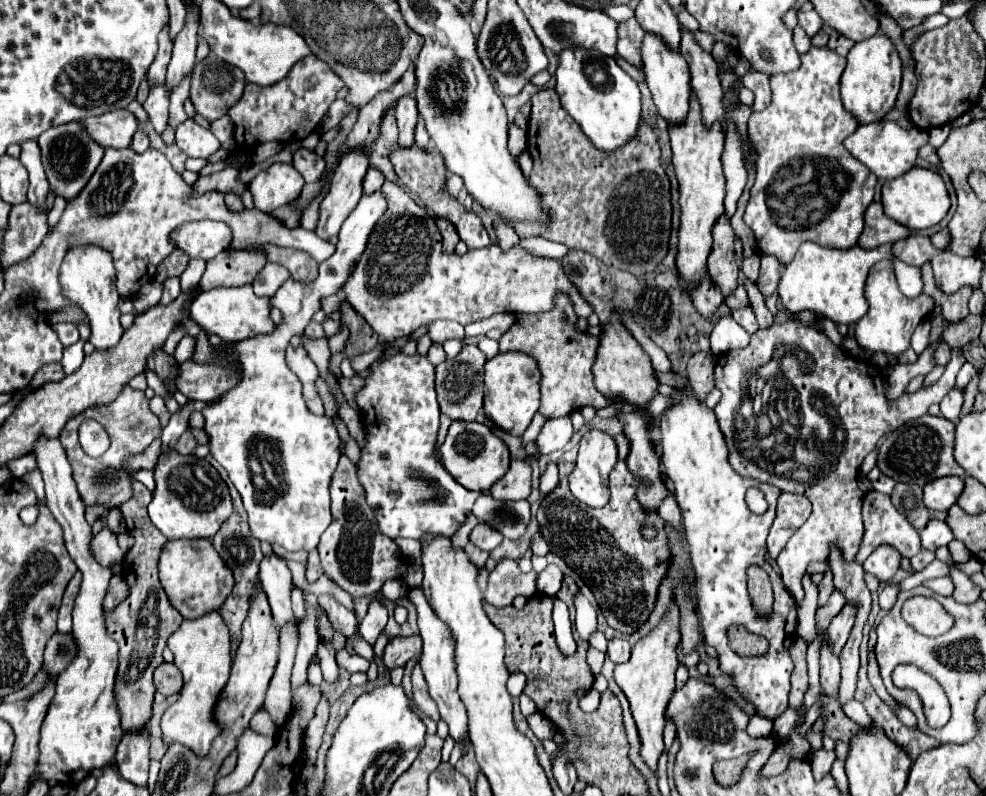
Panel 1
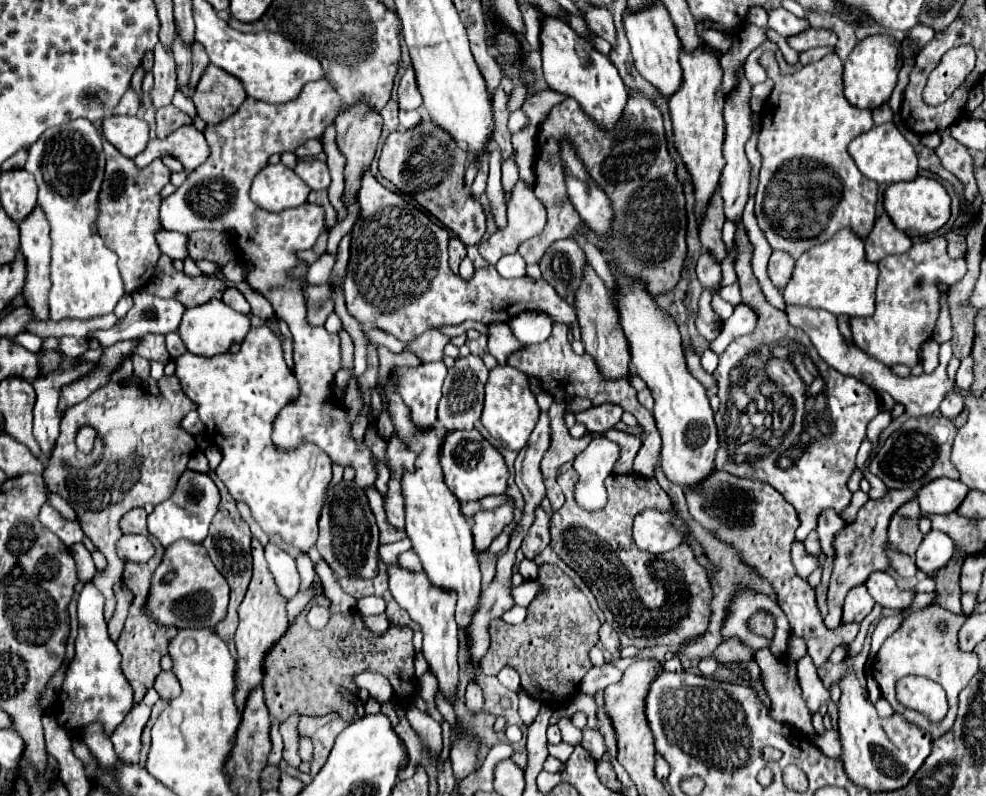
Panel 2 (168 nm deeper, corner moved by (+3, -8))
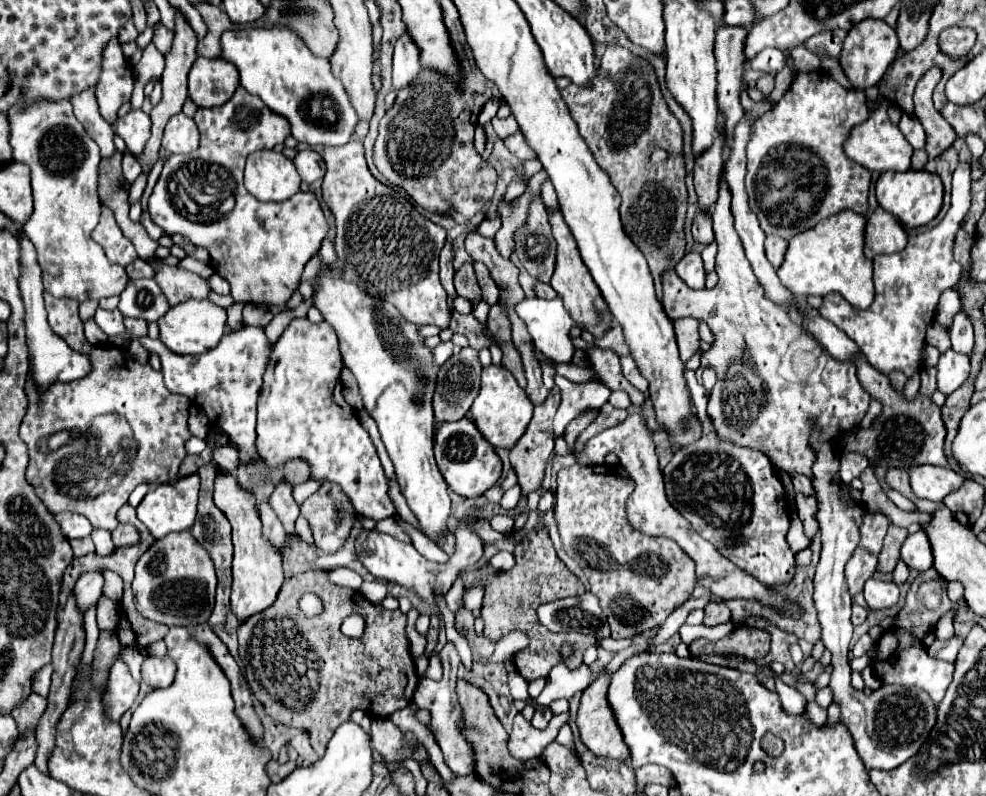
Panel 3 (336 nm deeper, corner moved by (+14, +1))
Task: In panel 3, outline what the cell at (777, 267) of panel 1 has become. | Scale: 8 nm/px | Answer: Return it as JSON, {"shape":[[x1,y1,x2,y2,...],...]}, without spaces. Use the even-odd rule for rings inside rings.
{"shape":[[767,235,767,239,765,239,765,253,767,253,767,259,771,261,771,265,775,269,781,267,785,251,787,251,787,241,785,239,781,239,777,235]]}

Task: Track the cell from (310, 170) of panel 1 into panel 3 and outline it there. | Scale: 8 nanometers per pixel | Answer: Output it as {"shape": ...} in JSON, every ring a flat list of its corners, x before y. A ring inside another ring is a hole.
{"shape":[[313,149,299,151,297,157,293,159,293,163,305,183,313,183,317,179,323,179,323,175,325,175,325,163,323,163,321,155]]}

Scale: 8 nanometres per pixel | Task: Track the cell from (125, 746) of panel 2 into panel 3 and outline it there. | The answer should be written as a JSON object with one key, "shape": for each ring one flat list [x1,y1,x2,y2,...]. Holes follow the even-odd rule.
{"shape":[[121,653,111,665,107,693,105,693,105,711,113,721,119,721,121,715,133,705,139,691,139,683,131,677,127,663,121,659]]}

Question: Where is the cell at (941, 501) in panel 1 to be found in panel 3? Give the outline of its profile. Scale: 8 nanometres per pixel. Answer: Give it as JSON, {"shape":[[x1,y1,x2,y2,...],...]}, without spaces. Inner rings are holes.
{"shape":[[937,465,911,467,909,475,913,493,929,501,943,501,951,491,959,489,965,481,965,477,957,475,957,471,953,471,951,467,937,467]]}

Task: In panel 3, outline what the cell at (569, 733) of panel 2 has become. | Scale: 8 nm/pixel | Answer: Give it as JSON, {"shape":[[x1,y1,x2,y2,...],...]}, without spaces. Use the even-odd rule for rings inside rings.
{"shape":[[509,671,509,689,511,689,511,697,513,699,519,699,519,701,525,701,527,704,535,707,535,709,545,708,542,705,537,705,533,699,529,696,528,682,521,679,521,675,517,675,517,671]]}

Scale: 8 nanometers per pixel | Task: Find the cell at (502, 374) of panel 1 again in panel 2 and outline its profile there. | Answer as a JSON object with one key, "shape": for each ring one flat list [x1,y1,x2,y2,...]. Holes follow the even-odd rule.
{"shape":[[496,366,490,370,488,382,486,382,486,400,482,410,482,424,490,432,492,438,502,440,510,450,520,450,526,446,530,432,534,430,538,422,538,404,536,394,530,390,528,376,524,376,520,370,512,366]]}

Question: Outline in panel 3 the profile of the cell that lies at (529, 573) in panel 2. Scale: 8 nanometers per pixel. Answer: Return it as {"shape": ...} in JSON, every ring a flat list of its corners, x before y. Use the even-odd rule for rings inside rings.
{"shape":[[499,551,497,555,493,555,489,559,489,565,499,569,499,571,507,571,507,569,511,569,515,565,515,555,509,553,509,551]]}

